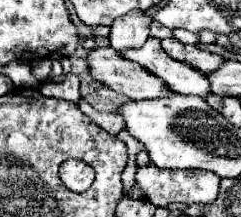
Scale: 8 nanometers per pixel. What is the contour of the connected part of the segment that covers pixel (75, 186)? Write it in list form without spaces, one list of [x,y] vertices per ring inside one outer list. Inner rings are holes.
[[[72,159],[60,167],[60,179],[72,191],[86,191],[94,181],[94,169],[84,161]]]

